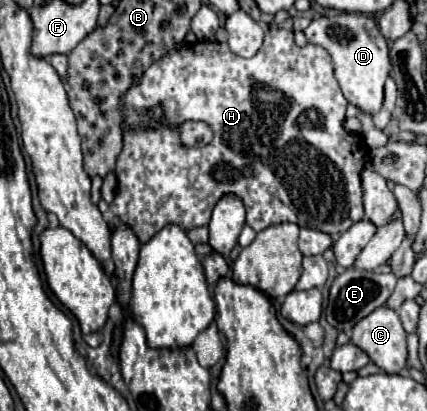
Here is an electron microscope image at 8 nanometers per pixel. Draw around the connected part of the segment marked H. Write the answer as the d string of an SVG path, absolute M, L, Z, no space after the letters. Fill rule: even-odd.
M271 28L265 34L263 46L259 48L259 52L253 58L239 58L237 54L233 54L229 50L227 44L221 44L221 42L197 42L193 46L179 48L177 52L167 54L163 60L159 60L153 66L149 66L145 70L143 80L123 96L125 128L129 128L129 132L125 134L125 146L123 146L123 152L121 152L119 160L117 160L117 192L115 192L115 200L111 202L111 212L123 224L127 224L133 230L133 234L137 236L137 240L141 244L145 244L145 242L149 242L151 236L155 236L161 228L165 228L169 224L177 224L183 230L191 230L195 226L207 226L211 210L217 204L217 200L223 194L237 194L243 200L245 208L247 208L247 224L253 230L257 230L257 232L267 228L267 226L271 226L271 224L295 222L301 228L315 228L315 230L321 230L321 232L327 232L327 234L339 234L339 232L351 228L355 222L363 220L361 168L365 168L365 164L369 162L369 152L367 152L367 146L365 146L363 138L361 136L353 136L353 134L345 132L345 128L343 128L347 104L349 102L345 100L345 96L343 96L343 92L341 92L341 88L339 88L339 84L335 80L333 62L331 62L329 52L325 52L325 48L315 46L315 44L307 44L307 46L299 48L293 42L293 32L291 30ZM153 106L163 106L169 124L173 124L173 126L177 126L177 124L181 124L185 120L203 120L203 122L207 122L213 128L213 134L215 134L213 142L203 146L203 148L187 148L187 146L181 144L177 128L169 128L167 124L163 124L157 130L149 130L147 128L149 126L147 124L149 118L145 116L145 110L153 108Z

